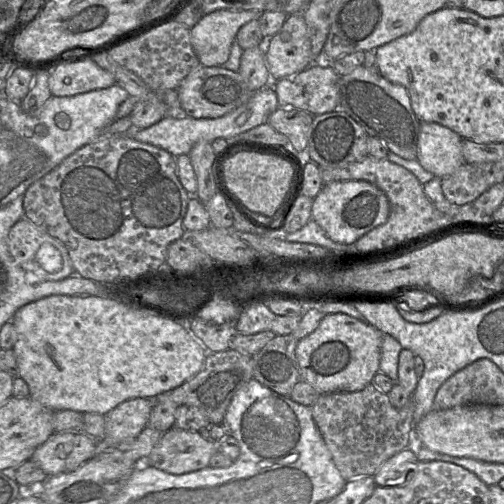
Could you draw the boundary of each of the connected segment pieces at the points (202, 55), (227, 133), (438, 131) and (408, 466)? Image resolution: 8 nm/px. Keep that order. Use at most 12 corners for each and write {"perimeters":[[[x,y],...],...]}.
{"perimeters":[[[220,9],[190,29],[200,64],[222,67],[255,9]],[[263,86],[218,118],[165,116],[124,134],[177,157],[201,141],[229,142],[278,107]],[[422,122],[417,160],[435,177],[465,163],[463,138]],[[406,448],[388,458],[372,477],[377,486],[408,479],[417,462]]]}

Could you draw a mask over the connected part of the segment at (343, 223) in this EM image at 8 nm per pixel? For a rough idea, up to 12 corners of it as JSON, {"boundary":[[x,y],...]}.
{"boundary":[[367,181],[325,183],[311,218],[338,243],[384,224],[387,196]]}

